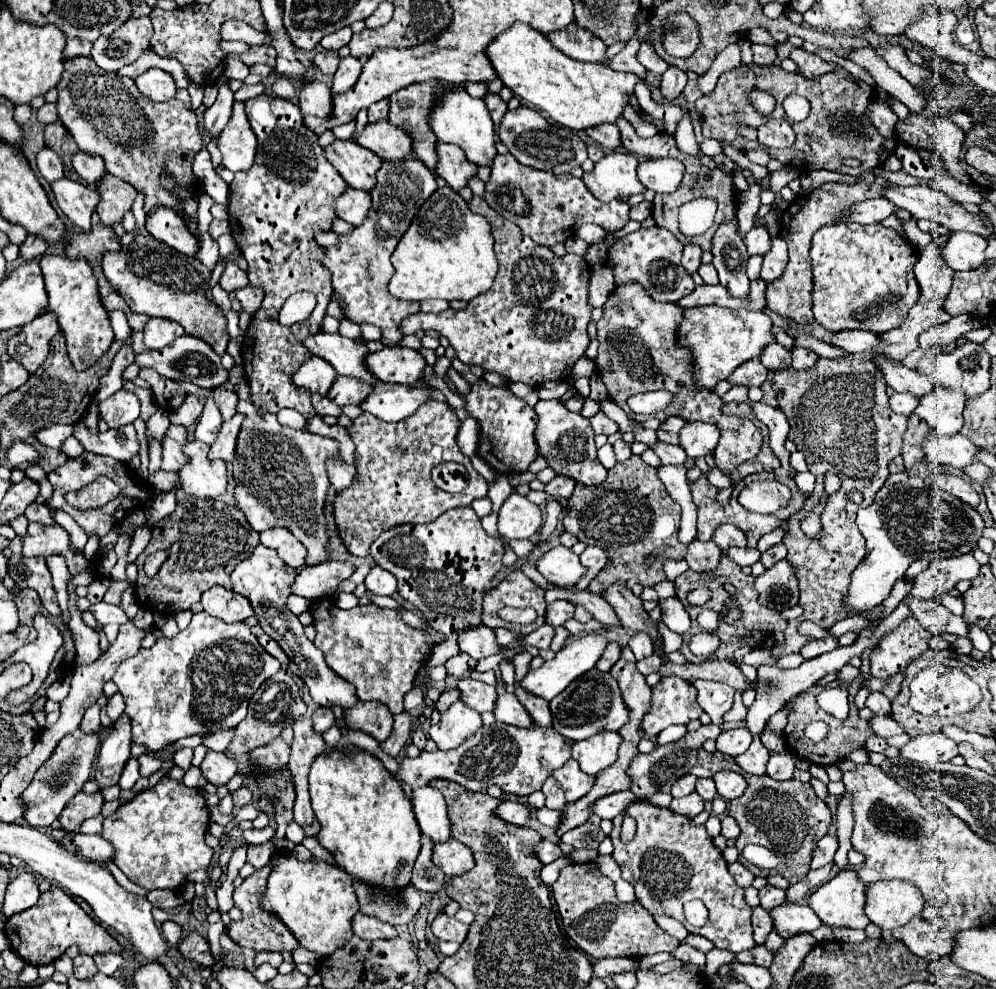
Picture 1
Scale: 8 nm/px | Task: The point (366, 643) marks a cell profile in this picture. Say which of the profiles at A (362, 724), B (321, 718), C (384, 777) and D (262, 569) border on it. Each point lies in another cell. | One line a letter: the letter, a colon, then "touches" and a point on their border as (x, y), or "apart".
A: touches (379, 702)
B: apart
C: apart
D: touches (334, 671)

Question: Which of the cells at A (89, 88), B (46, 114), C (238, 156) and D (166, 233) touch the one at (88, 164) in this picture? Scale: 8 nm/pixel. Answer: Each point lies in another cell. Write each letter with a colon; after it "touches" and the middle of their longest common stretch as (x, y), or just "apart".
A: touches (96, 156)
B: apart
C: apart
D: apart

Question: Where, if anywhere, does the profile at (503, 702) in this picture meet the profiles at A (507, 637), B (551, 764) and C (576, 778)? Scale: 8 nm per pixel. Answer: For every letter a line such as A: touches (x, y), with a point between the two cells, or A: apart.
A: apart
B: touches (514, 725)
C: apart

